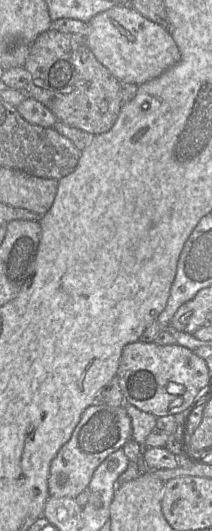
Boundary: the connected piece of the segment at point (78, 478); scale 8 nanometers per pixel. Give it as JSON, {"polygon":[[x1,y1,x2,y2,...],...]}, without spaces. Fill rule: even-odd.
{"polygon":[[91,405,81,415,71,438,58,451,50,465,48,490,50,497,75,498,92,479,96,468,114,451,122,449,132,439,131,419,124,407]]}

